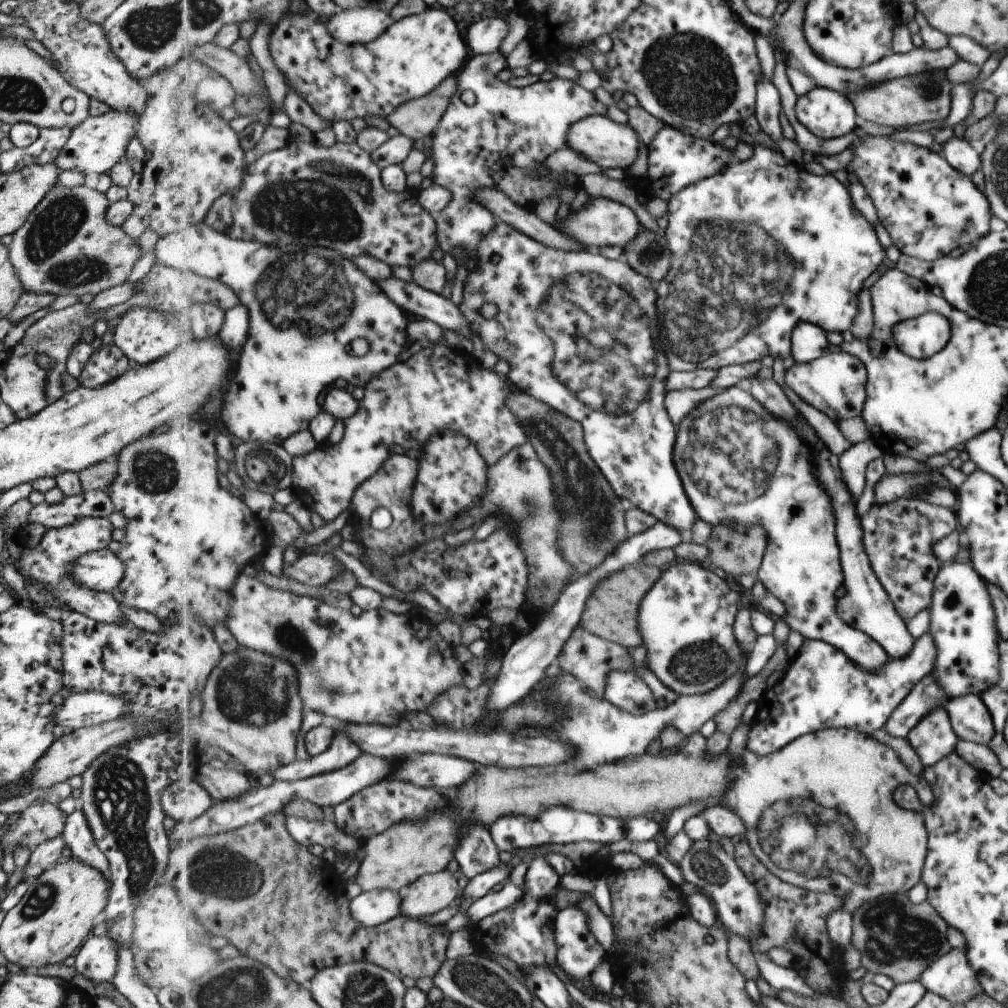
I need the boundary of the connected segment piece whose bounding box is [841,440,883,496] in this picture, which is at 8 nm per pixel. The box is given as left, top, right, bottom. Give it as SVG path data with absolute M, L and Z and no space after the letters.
M871 440L845 450L845 454L841 456L841 468L845 468L845 480L849 480L849 492L853 492L853 496L859 496L863 490L865 466L869 464L869 460L882 455L883 452Z

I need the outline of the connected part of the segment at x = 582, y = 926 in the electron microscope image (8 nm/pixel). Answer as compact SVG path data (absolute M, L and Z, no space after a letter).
M579 906L561 909L554 920L559 965L568 976L576 980L589 979L592 972L608 957L607 950L592 933L590 924L588 914Z

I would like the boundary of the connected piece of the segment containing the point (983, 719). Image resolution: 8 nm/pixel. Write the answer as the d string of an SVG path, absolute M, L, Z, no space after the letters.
M977 693L949 698L943 707L959 740L988 744L994 728L991 715Z

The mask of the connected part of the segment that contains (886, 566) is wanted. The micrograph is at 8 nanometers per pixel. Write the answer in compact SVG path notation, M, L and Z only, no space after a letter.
M897 499L885 506L873 506L865 520L862 538L868 560L873 560L873 572L881 576L881 584L890 596L894 608L909 622L917 612L928 608L932 595L932 580L939 570L932 548L947 534L953 533L955 516L941 505L921 499Z

